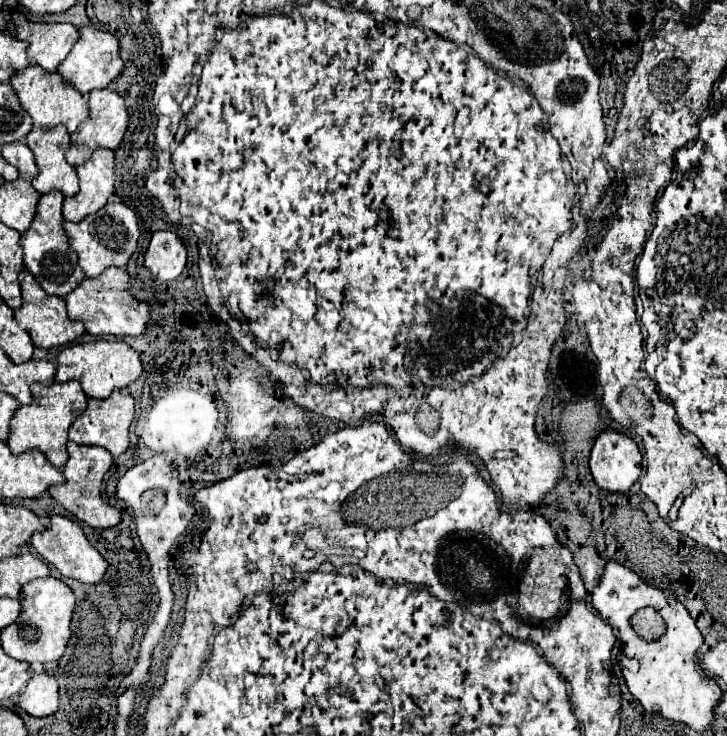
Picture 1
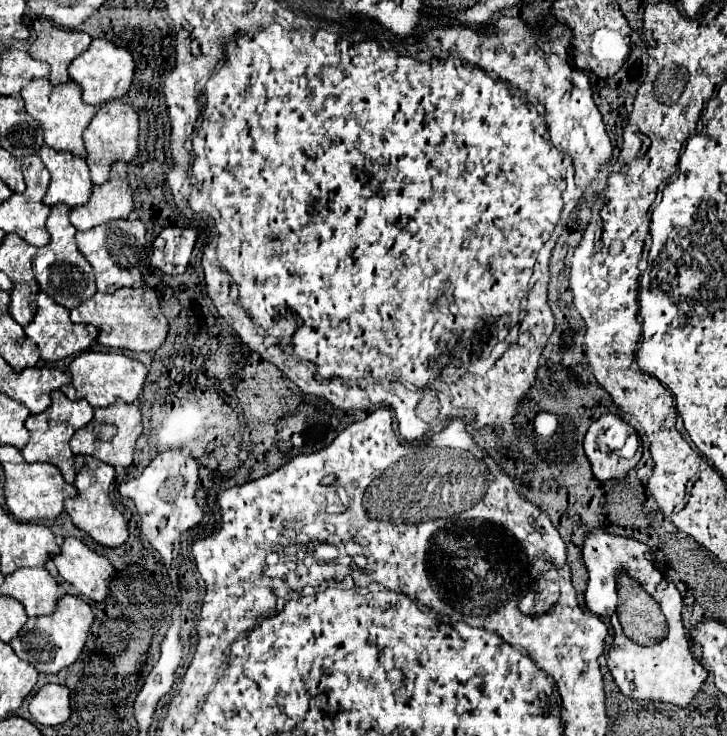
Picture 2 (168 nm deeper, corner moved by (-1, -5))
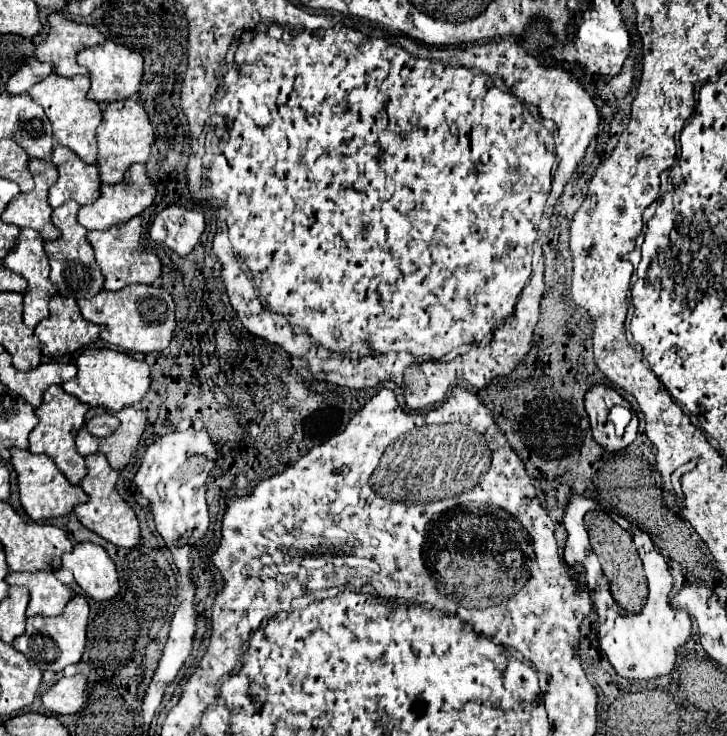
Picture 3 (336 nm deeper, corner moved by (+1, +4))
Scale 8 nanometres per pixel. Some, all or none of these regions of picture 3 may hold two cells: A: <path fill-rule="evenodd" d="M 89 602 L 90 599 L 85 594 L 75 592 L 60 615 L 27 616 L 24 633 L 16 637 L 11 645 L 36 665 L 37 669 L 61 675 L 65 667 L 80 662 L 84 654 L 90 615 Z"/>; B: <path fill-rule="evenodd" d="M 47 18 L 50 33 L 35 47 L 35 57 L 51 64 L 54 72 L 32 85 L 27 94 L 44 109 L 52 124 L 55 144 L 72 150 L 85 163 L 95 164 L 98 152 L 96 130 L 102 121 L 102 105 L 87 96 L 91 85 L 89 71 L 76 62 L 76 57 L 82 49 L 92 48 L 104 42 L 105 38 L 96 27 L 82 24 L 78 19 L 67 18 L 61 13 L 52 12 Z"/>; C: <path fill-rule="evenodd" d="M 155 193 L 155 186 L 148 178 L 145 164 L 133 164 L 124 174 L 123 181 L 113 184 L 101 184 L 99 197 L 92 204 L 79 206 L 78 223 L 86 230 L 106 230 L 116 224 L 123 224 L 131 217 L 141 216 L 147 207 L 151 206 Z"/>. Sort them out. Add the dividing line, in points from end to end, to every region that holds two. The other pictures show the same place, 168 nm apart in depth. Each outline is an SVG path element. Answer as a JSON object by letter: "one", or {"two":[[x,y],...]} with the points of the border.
{"A":"one","B":{"two":[[54,72],[61,76],[74,76],[76,74],[86,74],[88,76]]},"C":"one"}

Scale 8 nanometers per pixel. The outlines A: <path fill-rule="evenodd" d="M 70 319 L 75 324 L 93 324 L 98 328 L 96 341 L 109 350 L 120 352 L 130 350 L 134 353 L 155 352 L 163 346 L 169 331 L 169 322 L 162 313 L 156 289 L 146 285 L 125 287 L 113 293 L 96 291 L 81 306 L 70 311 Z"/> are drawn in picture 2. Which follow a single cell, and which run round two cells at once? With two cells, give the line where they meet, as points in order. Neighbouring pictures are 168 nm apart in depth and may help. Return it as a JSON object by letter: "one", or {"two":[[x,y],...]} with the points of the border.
{"A":"one"}

